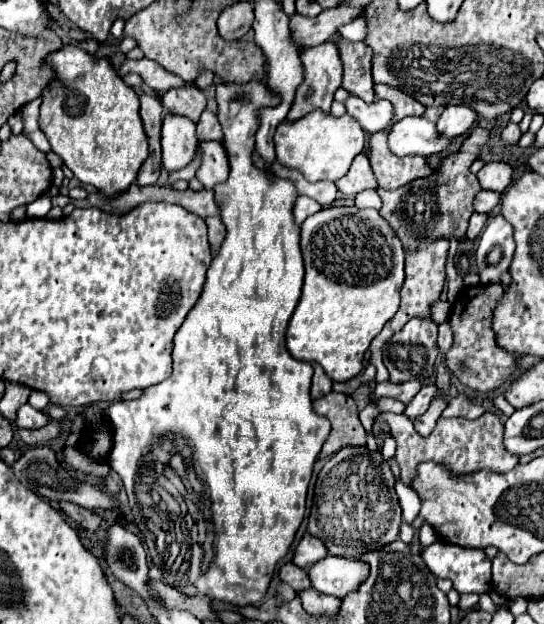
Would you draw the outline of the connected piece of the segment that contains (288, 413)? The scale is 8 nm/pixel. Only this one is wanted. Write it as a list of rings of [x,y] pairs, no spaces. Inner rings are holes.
[[[249,81],[241,85],[217,85],[215,101],[219,107],[217,119],[223,129],[221,143],[229,159],[229,177],[225,183],[215,185],[213,193],[227,235],[217,257],[211,261],[199,301],[189,311],[175,335],[173,375],[167,381],[145,389],[139,399],[117,401],[105,411],[105,417],[113,429],[113,445],[107,465],[123,479],[129,501],[135,501],[135,475],[141,459],[149,453],[149,443],[153,439],[161,439],[161,435],[181,435],[193,443],[193,463],[209,483],[209,509],[213,511],[213,527],[209,527],[209,523],[201,523],[201,527],[193,527],[193,535],[189,535],[189,541],[199,541],[199,557],[197,549],[193,545],[189,549],[185,543],[185,547],[177,551],[181,555],[167,555],[165,551],[159,551],[165,561],[165,565],[159,569],[163,571],[165,579],[169,579],[169,575],[171,579],[179,577],[177,581],[183,583],[169,585],[187,595],[211,595],[213,599],[241,607],[253,605],[265,597],[275,565],[285,557],[295,539],[305,513],[305,497],[313,463],[317,461],[319,451],[329,437],[331,425],[311,407],[311,363],[295,361],[285,347],[285,331],[299,303],[305,275],[299,247],[301,229],[293,219],[293,203],[299,193],[289,179],[265,177],[265,171],[257,169],[251,159],[255,149],[255,133],[259,129],[259,113],[265,107],[279,105],[281,99],[269,91],[265,81]],[[213,539],[215,557],[209,559],[207,567],[207,555],[213,551]],[[181,563],[189,563],[187,571],[181,567]]]

